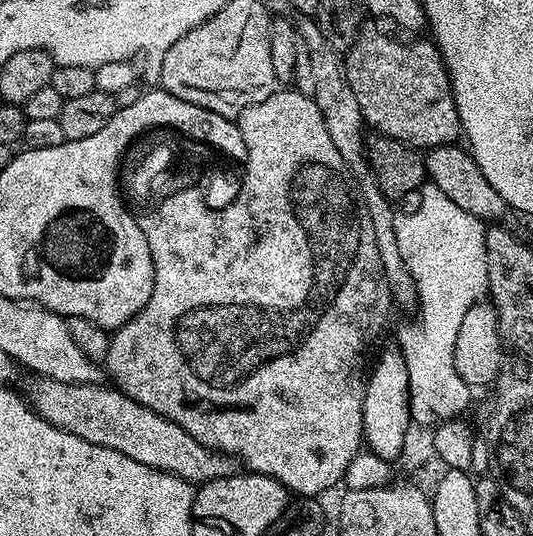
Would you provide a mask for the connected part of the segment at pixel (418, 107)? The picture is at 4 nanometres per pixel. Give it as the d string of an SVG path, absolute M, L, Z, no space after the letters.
M364 30L359 33L353 45L345 56L347 65L347 81L353 86L353 94L357 98L357 106L361 106L361 114L368 125L371 124L376 133L400 140L412 148L430 150L441 144L454 144L460 139L461 129L459 115L453 90L451 76L447 73L447 64L443 55L430 39L415 38L412 44L406 44L387 32L370 32Z

